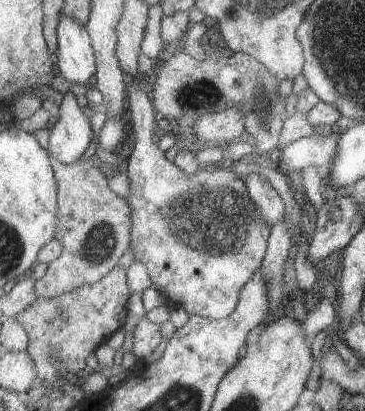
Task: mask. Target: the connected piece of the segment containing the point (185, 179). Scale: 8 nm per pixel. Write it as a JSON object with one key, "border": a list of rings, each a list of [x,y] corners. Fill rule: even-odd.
{"border":[[[124,75],[128,88],[128,106],[132,112],[132,128],[136,138],[127,171],[131,179],[126,196],[132,208],[132,242],[135,260],[147,266],[152,284],[173,306],[181,306],[191,315],[221,320],[233,314],[241,299],[243,287],[263,266],[272,228],[263,218],[258,204],[250,195],[244,179],[243,165],[238,168],[199,169],[195,174],[186,173],[174,160],[170,162],[165,151],[153,142],[153,134],[160,115],[149,100],[147,92],[137,87],[134,76]]]}

